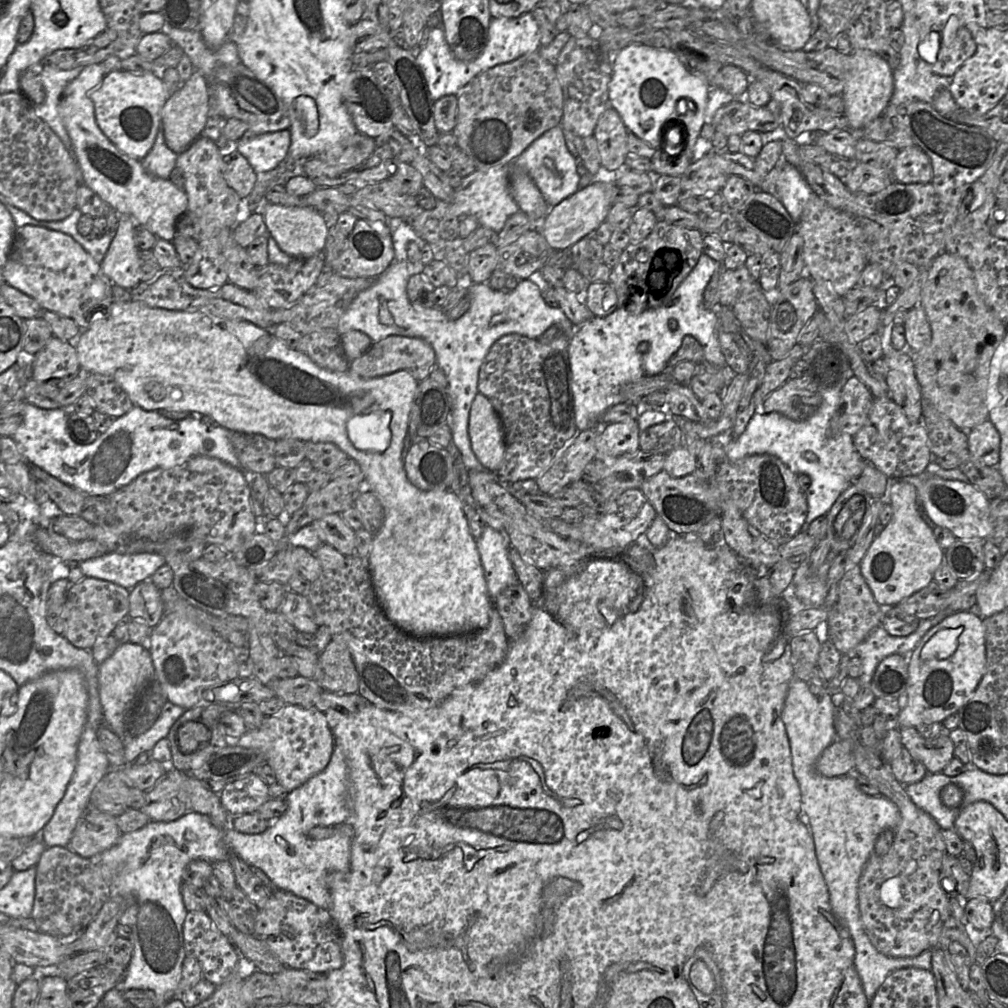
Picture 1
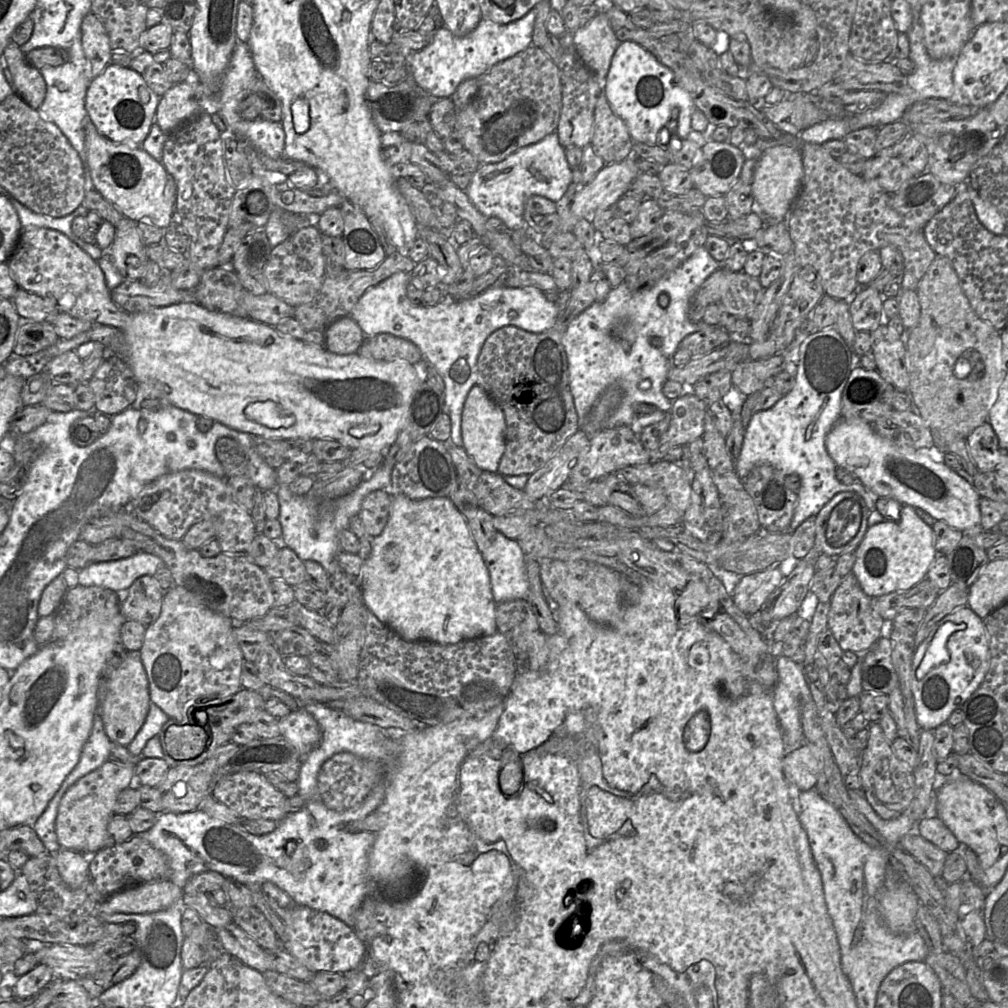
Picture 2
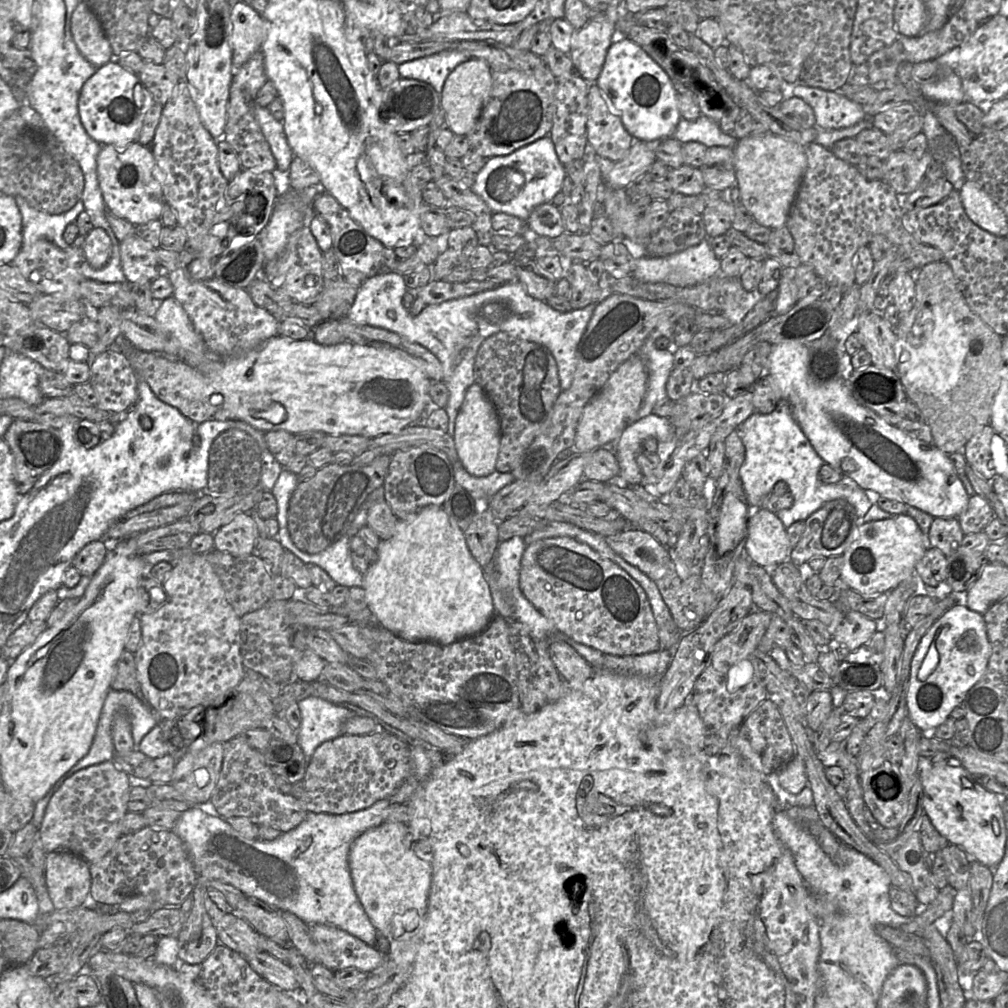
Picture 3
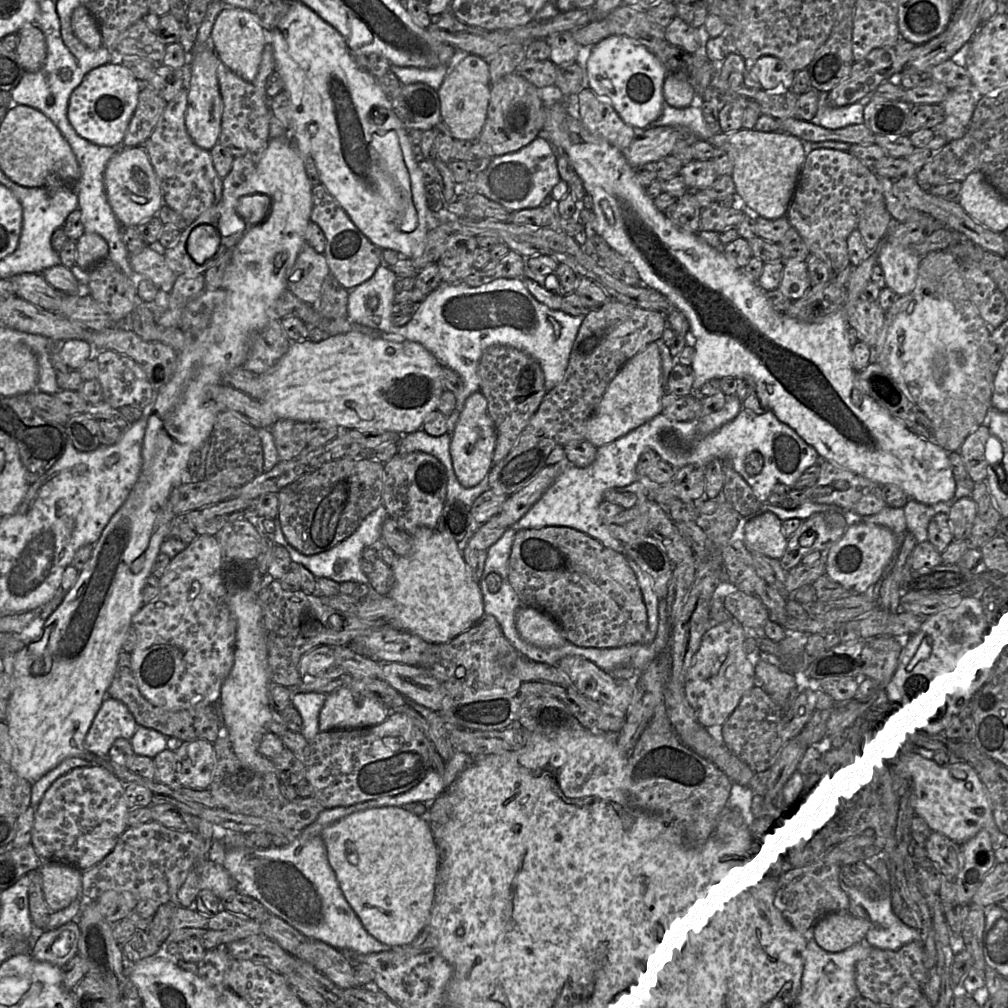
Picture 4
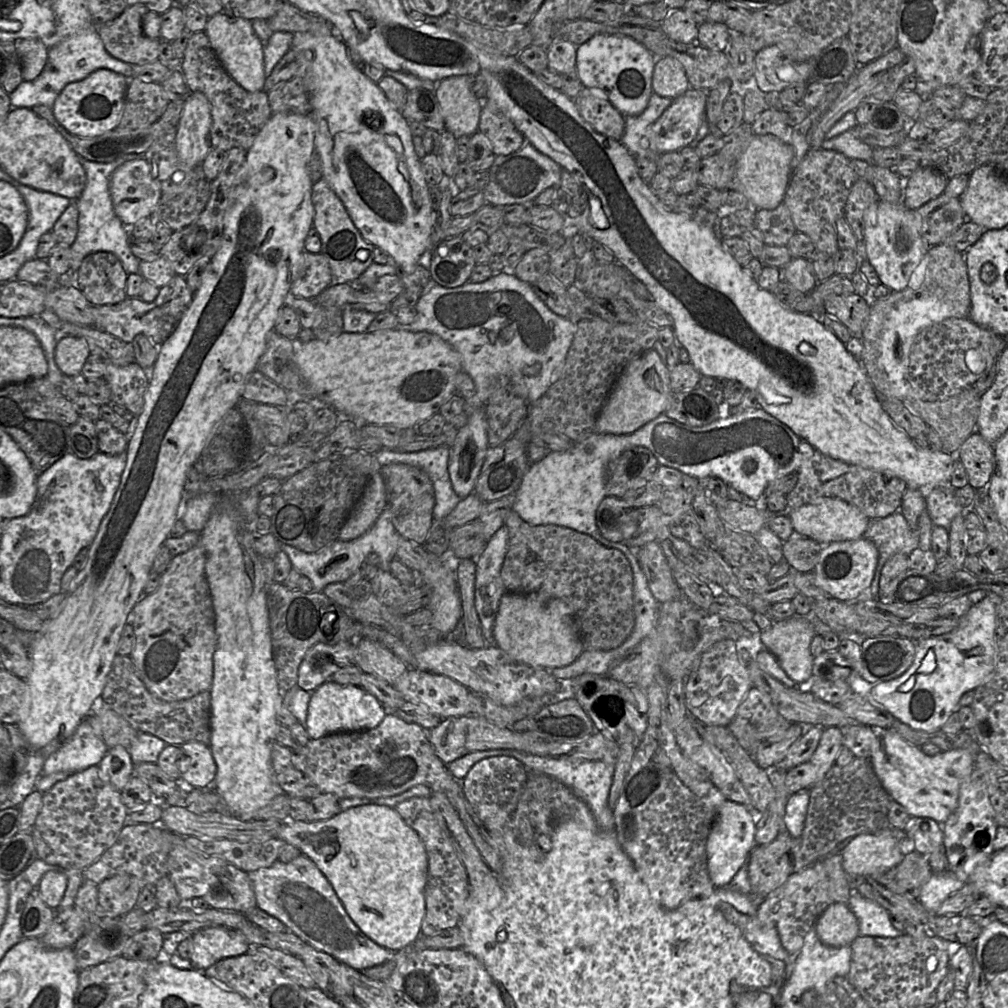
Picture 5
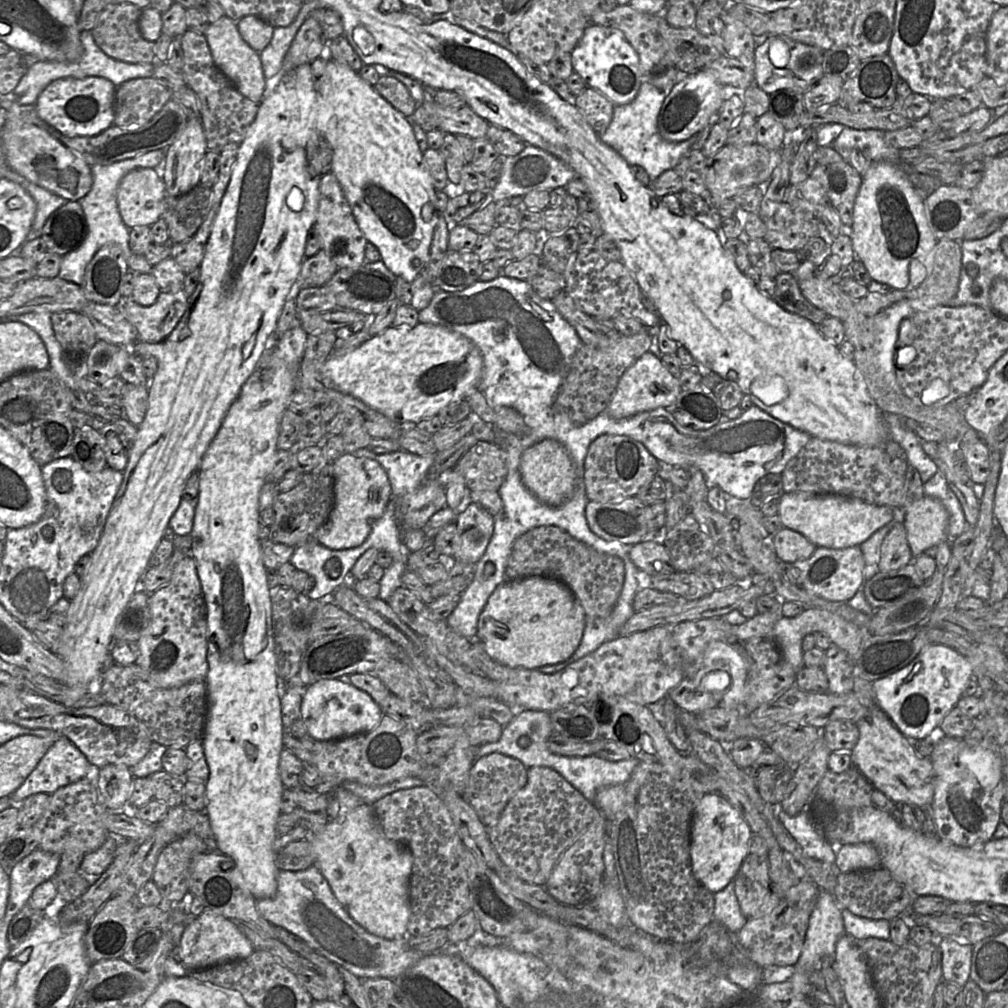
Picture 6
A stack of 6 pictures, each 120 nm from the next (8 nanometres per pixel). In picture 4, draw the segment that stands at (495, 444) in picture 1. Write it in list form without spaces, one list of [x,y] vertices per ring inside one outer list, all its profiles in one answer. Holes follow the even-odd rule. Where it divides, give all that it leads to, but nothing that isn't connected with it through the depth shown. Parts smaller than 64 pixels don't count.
[[[479,390],[465,401],[464,408],[452,434],[450,453],[455,475],[466,488],[477,485],[491,470],[496,443],[496,429],[488,413],[487,399]]]

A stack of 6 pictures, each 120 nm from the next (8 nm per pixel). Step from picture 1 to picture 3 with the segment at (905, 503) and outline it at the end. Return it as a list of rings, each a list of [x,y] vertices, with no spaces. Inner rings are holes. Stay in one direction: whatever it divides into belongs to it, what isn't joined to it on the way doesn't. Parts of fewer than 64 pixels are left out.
[[[906,513],[888,519],[863,522],[855,539],[842,554],[840,580],[862,595],[890,592],[902,581],[912,578],[915,565],[931,547],[929,536],[924,536],[916,521]]]

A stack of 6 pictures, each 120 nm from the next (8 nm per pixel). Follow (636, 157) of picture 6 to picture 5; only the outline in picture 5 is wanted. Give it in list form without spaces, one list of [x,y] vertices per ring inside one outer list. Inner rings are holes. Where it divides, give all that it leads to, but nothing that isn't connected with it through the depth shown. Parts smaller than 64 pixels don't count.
[[[652,93],[645,110],[635,116],[625,116],[624,133],[620,142],[634,156],[646,157],[657,162],[659,153],[650,148],[649,130],[673,99]]]

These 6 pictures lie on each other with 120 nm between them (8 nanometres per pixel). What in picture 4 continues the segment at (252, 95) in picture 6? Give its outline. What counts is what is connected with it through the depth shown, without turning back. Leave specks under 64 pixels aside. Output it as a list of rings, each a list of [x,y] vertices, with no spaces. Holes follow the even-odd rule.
[[[225,7],[217,16],[211,31],[211,46],[217,57],[232,72],[252,83],[256,77],[266,42],[266,33],[259,17],[252,11]]]

